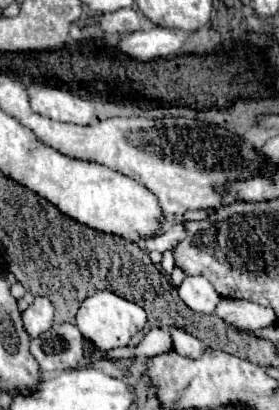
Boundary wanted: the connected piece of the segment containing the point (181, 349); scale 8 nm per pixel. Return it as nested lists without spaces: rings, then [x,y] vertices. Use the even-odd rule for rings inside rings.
[[[170,328],[170,336],[172,336],[172,342],[174,342],[174,350],[180,356],[186,356],[186,358],[202,356],[204,344],[198,338],[190,336],[188,332],[182,332],[180,328]]]

